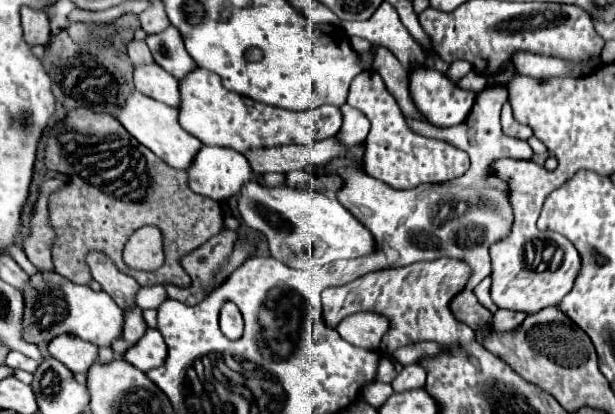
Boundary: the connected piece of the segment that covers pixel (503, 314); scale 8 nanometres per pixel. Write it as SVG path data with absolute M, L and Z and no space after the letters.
M497 309L497 313L493 313L491 325L493 325L495 331L513 331L525 317L527 317L527 313L509 311L509 309Z

